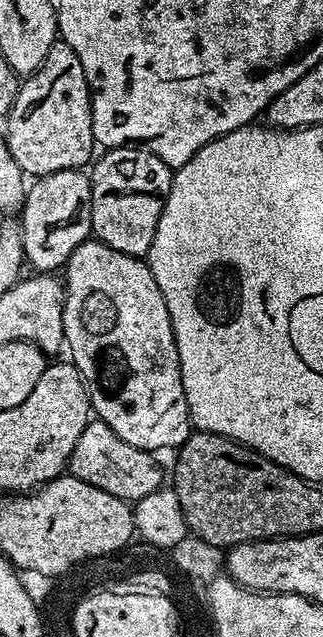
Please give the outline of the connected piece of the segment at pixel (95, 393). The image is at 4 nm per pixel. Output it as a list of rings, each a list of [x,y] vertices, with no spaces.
[[[88,238],[73,250],[73,254],[65,265],[65,291],[63,293],[63,338],[66,351],[71,351],[70,363],[83,376],[87,384],[87,393],[91,399],[91,407],[94,415],[103,423],[109,425],[120,438],[129,442],[129,446],[137,446],[146,452],[155,453],[161,446],[169,446],[178,449],[179,445],[191,437],[193,421],[189,414],[189,402],[185,398],[185,386],[181,382],[181,366],[177,358],[177,342],[173,334],[173,326],[169,318],[169,310],[165,306],[165,298],[157,286],[157,278],[153,278],[153,270],[148,266],[146,259],[138,256],[123,254],[121,250],[115,250],[94,238]]]

